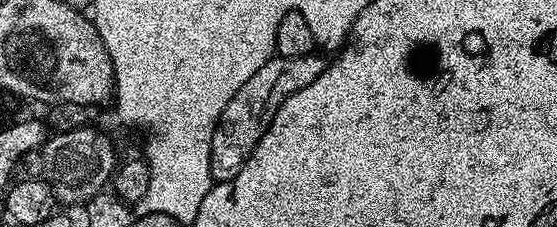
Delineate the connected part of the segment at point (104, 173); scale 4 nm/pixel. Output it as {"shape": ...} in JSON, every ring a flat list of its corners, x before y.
{"shape":[[93,125,74,126,66,130,63,134,51,133,47,137,44,145,41,147,42,159,46,165,44,171,45,181,50,183,55,199,59,203,67,202,68,205,74,206,84,204,92,196,103,193,107,189,110,176,114,173,116,157,114,158,114,146,98,130,93,130]]}

